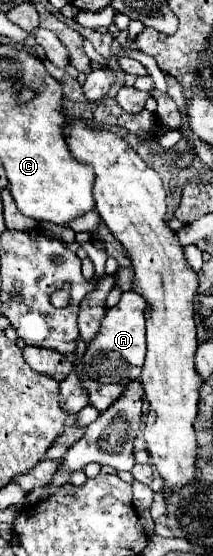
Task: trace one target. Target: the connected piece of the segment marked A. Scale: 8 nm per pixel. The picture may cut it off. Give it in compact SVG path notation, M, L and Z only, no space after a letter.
M127 291L121 295L121 301L107 309L103 319L101 331L89 343L87 353L83 355L83 371L99 381L99 383L123 383L135 381L141 377L141 367L145 359L145 317L147 315L147 301L141 299L135 291Z

